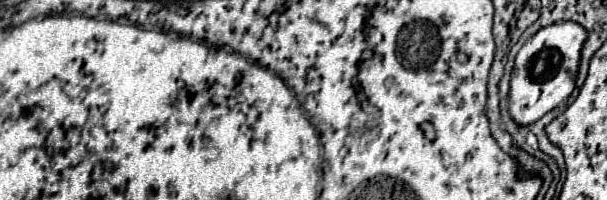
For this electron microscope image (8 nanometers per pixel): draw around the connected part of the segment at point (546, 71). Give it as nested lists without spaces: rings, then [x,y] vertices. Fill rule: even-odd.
[[[555,22],[541,28],[519,50],[511,76],[509,114],[517,124],[527,126],[565,102],[575,90],[575,80],[581,62],[581,48],[589,32],[577,22]]]

